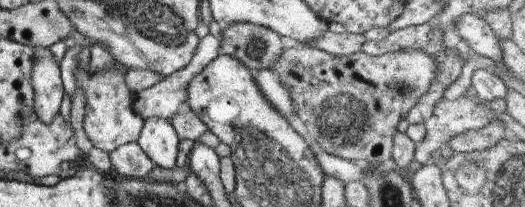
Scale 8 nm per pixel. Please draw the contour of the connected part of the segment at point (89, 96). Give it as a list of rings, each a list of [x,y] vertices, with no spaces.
[[[114,65],[109,68],[89,73],[88,68],[75,68],[75,87],[81,89],[84,95],[83,129],[92,147],[105,153],[111,153],[116,147],[126,143],[137,141],[143,119],[131,109],[135,94],[127,88],[124,77],[126,71],[120,66]]]

